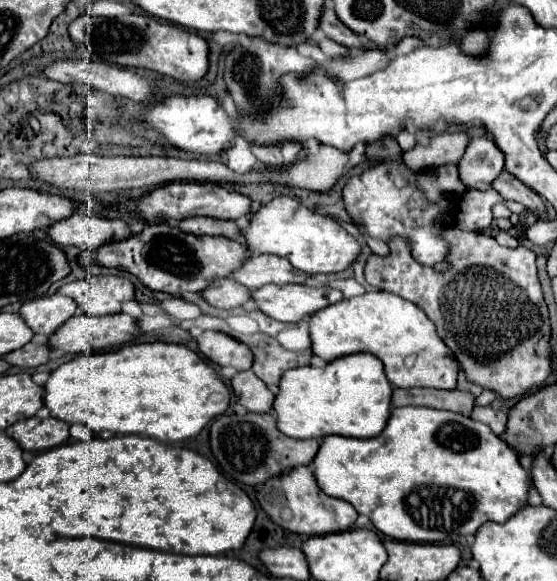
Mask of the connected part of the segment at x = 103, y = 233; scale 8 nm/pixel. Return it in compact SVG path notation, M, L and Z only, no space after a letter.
M73 213L67 219L53 223L47 229L49 239L59 245L73 245L79 249L97 249L103 243L131 237L129 225L119 219L103 219L89 213Z

